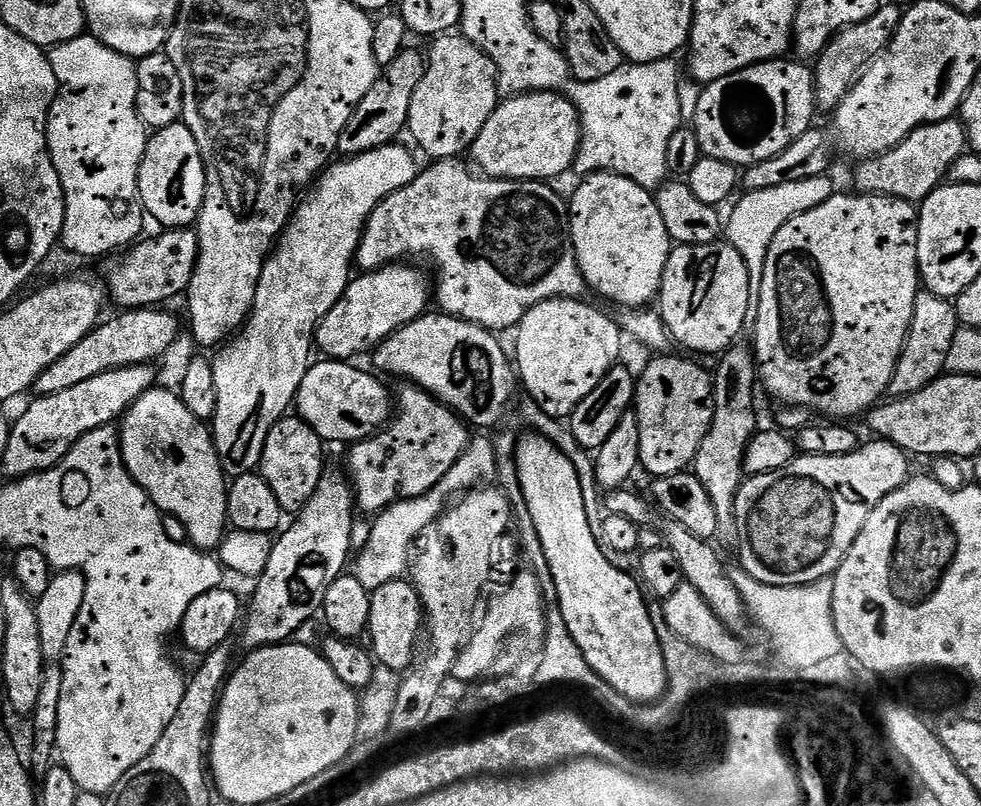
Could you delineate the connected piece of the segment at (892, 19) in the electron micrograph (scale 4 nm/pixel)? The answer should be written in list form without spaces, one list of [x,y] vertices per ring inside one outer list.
[[[885,3],[870,18],[851,24],[849,28],[843,28],[833,36],[814,64],[816,107],[821,113],[835,113],[848,91],[859,82],[861,74],[884,55],[888,43],[892,41],[892,35],[896,33],[896,27],[900,24],[901,15],[901,9],[898,10],[894,5]]]

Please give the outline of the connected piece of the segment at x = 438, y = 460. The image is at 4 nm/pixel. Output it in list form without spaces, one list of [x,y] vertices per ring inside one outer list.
[[[404,386],[400,397],[395,397],[394,415],[388,423],[379,432],[347,449],[346,472],[359,511],[379,514],[399,500],[413,500],[436,488],[468,449],[468,432],[469,425],[429,392]]]

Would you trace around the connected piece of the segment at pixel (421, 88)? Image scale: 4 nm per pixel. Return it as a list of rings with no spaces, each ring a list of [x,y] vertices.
[[[445,34],[431,41],[426,67],[410,102],[407,131],[416,144],[436,160],[451,160],[467,153],[498,103],[494,62],[461,34]]]

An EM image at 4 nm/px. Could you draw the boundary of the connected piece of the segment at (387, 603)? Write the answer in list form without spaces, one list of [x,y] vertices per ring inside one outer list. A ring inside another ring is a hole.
[[[404,578],[371,589],[371,594],[367,630],[367,635],[372,636],[370,651],[381,669],[389,668],[392,672],[400,672],[399,674],[407,673],[417,659],[416,643],[419,640],[421,643],[422,633],[426,628],[424,604],[420,595],[416,593],[416,587]]]

